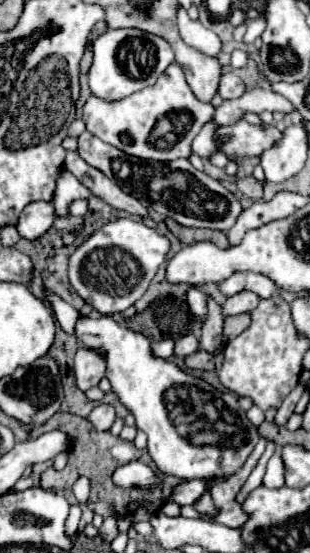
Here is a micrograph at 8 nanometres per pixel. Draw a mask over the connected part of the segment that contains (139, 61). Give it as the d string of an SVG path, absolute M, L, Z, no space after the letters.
M137 28L107 30L93 40L93 66L89 70L91 92L103 100L121 100L133 92L151 86L173 62L173 50L167 40Z

